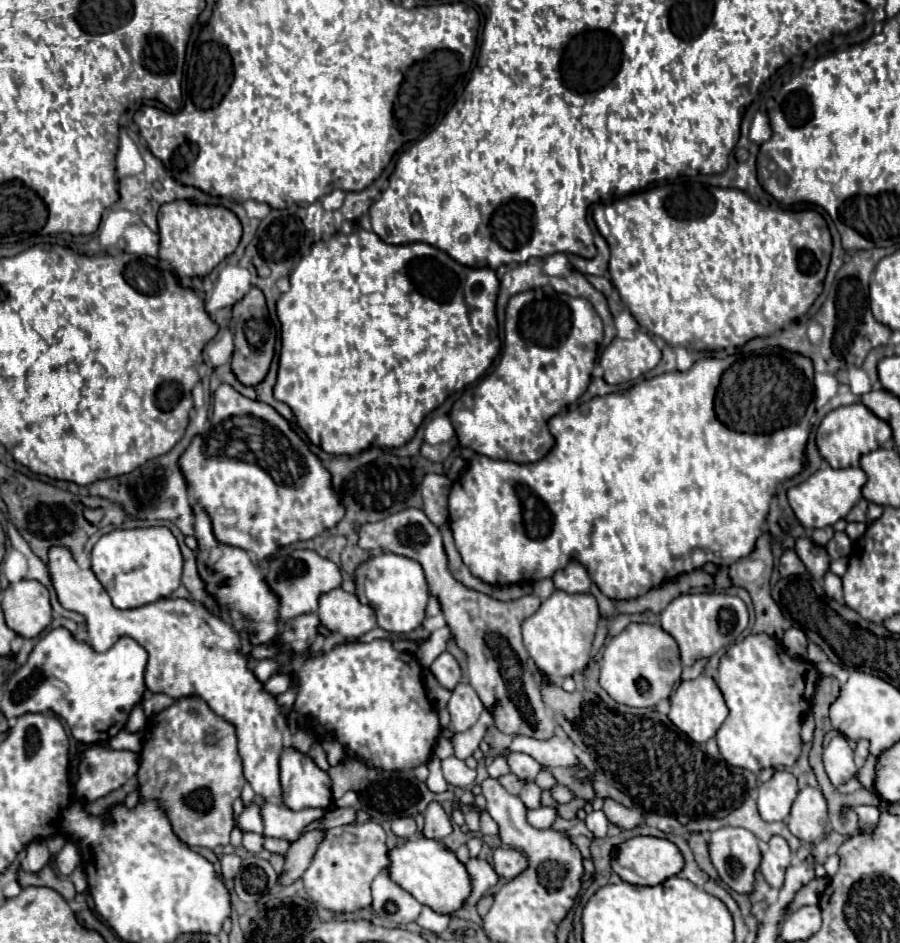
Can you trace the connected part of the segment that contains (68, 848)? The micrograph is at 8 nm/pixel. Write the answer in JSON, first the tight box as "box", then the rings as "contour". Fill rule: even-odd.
{"box":[56,841,80,875],"contour":[[[70,841],[64,845],[64,849],[56,855],[56,867],[58,867],[58,871],[62,873],[62,875],[72,875],[74,873],[74,869],[78,867],[78,863],[80,863],[80,853],[78,853],[78,849],[76,849],[76,845],[72,845]]]}

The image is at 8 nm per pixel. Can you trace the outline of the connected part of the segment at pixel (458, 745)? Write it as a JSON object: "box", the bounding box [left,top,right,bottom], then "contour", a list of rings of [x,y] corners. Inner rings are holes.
{"box":[452,711,492,759],"contour":[[[484,711],[480,715],[480,719],[476,721],[476,725],[472,725],[472,729],[464,731],[464,733],[456,733],[452,737],[452,745],[454,745],[454,755],[458,759],[468,759],[474,755],[474,751],[480,747],[480,741],[484,739],[484,733],[488,729],[488,725],[492,725],[492,715],[488,711]]]}

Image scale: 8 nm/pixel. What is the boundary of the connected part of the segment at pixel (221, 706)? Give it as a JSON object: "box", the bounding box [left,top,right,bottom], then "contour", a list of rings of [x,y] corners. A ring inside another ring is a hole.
{"box":[48,545,286,805],"contour":[[[56,545],[48,549],[48,573],[52,579],[52,585],[56,589],[58,601],[64,609],[76,611],[84,615],[88,623],[88,643],[104,653],[112,647],[112,641],[118,641],[120,637],[132,637],[138,645],[142,645],[148,651],[148,665],[146,665],[146,687],[152,693],[166,693],[174,699],[188,697],[192,693],[200,695],[214,713],[222,715],[224,719],[232,721],[236,725],[236,735],[240,737],[240,757],[244,761],[244,777],[252,785],[258,797],[262,797],[268,803],[280,805],[282,803],[282,789],[278,779],[278,759],[284,749],[282,745],[282,729],[286,725],[286,717],[272,693],[264,689],[264,683],[256,679],[256,675],[248,669],[248,659],[242,655],[240,637],[234,631],[234,627],[220,617],[216,617],[210,609],[206,609],[202,603],[190,601],[190,599],[158,599],[154,603],[136,607],[136,609],[118,609],[112,605],[110,595],[98,581],[92,569],[80,569],[80,565],[74,561],[72,553],[64,545]]]}

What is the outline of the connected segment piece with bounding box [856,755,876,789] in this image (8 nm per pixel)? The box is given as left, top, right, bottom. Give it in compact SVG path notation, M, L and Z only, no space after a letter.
M868 755L868 759L866 759L866 763L864 763L864 767L860 767L858 769L858 781L862 783L862 787L872 787L872 783L874 783L874 763L876 763L876 757L872 757L872 755Z

